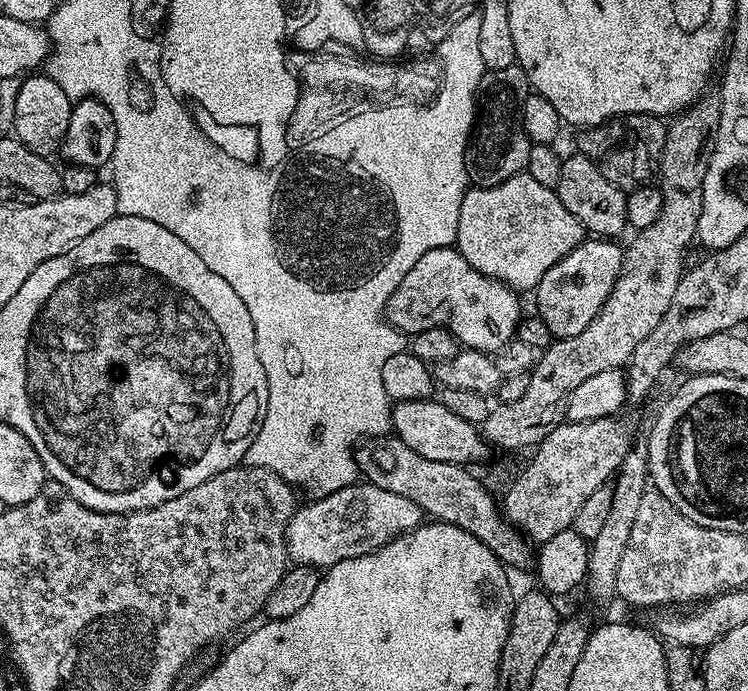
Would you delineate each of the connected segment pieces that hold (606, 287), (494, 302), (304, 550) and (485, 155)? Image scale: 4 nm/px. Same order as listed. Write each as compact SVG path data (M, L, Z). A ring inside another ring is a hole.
M585 238L573 252L566 254L566 258L562 258L554 266L550 266L546 274L542 274L542 282L538 282L534 289L536 296L534 312L542 318L542 322L546 322L550 334L555 339L565 340L574 334L582 334L582 330L586 330L586 326L594 322L598 310L602 310L606 298L610 298L610 290L614 290L614 282L624 261L624 248L616 244L619 243L612 238Z
M455 247L435 248L422 254L422 258L418 258L418 262L410 266L410 274L406 274L402 282L398 282L398 290L394 290L394 294L388 299L386 319L405 334L425 332L431 328L446 328L457 345L495 354L501 352L517 335L522 319L519 299L521 297L515 288L474 270L474 266L470 266L470 262L466 262L466 258L462 258L462 254Z
M357 482L342 490L334 490L330 495L321 496L311 502L313 504L301 503L290 518L286 530L286 546L288 559L293 565L308 565L317 570L327 570L346 558L358 558L362 554L376 552L395 536L414 530L422 522L420 508L410 502L410 498L402 498L402 494L390 494L390 490L382 490L382 486L367 482Z
M488 104L484 108L483 105L473 123L472 134L468 137L468 149L464 152L469 181L478 188L493 188L506 182L506 178L521 175L528 167L532 146L515 107Z

